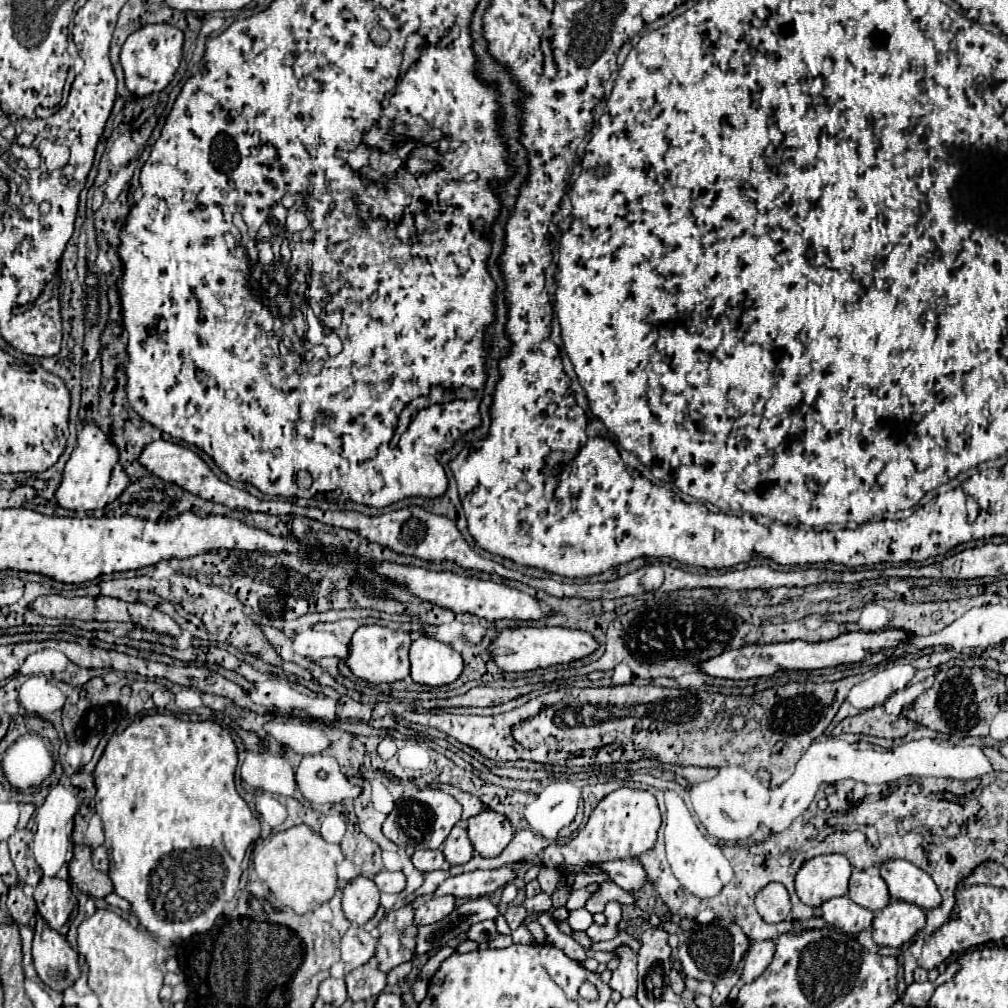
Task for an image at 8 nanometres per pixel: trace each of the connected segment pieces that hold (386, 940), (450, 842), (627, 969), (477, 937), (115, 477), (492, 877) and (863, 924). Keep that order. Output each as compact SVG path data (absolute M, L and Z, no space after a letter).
M410 903L400 909L392 909L378 925L380 939L376 947L378 967L382 971L390 971L404 961L414 959L418 927L414 923L414 907Z
M456 825L456 827L450 831L450 835L446 837L442 851L444 851L446 861L450 861L452 865L462 865L462 863L470 861L472 855L474 855L474 849L472 849L472 843L470 843L470 839L468 839L466 829Z
M622 943L616 949L616 955L620 957L620 965L616 971L612 971L610 979L610 989L618 991L622 997L635 997L637 994L637 954L632 951L628 943Z
M482 921L478 925L472 925L466 933L468 941L476 941L476 943L486 943L492 941L496 937L496 923L494 921Z
M86 421L78 431L76 449L72 451L66 463L62 483L56 491L56 501L60 507L72 509L72 511L102 509L104 505L112 503L116 497L122 495L128 481L130 479L126 477L126 471L118 461L118 447L108 439L108 435L98 425L94 425L92 421Z
M500 867L492 871L472 871L472 873L462 873L456 877L446 879L432 895L442 897L442 895L454 895L454 897L484 897L494 893L498 887L506 885L516 877L516 871L512 867Z
M846 895L824 901L820 909L822 909L822 919L832 923L834 927L838 927L844 933L858 933L858 931L870 927L872 917L874 917L872 911L856 905Z

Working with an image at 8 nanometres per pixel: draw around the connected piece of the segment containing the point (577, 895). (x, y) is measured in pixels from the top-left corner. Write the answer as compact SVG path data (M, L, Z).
M590 883L590 885L582 887L582 889L574 889L574 891L570 893L570 897L568 897L566 909L572 911L572 909L580 909L580 907L584 907L584 903L588 901L588 897L594 895L594 893L598 893L598 889L600 889L598 883Z

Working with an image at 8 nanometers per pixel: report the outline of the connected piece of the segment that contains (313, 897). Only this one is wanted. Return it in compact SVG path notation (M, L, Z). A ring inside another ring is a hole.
M296 825L276 833L254 857L254 869L258 877L270 887L270 891L284 905L296 913L314 911L318 905L330 901L336 891L336 869L344 861L340 845L328 843L320 833L308 825Z

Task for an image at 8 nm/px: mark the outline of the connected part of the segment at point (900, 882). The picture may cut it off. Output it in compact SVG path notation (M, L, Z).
M890 859L880 865L880 877L886 881L890 897L908 901L924 909L940 905L940 893L932 877L906 859Z

